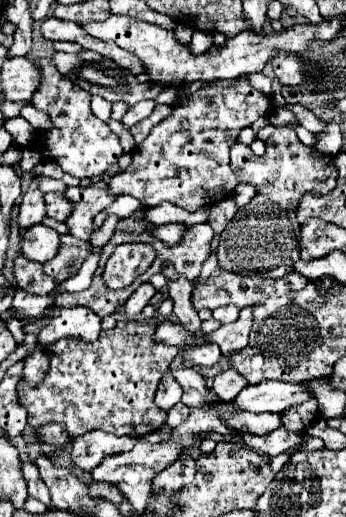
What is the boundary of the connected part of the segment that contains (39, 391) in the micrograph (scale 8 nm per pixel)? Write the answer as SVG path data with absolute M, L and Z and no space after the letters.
M119 321L113 329L103 331L99 339L93 343L85 343L73 337L63 337L55 341L51 347L45 349L49 357L49 371L45 379L37 385L31 385L27 381L21 381L17 385L19 397L29 411L29 425L35 429L49 421L63 423L71 439L95 429L101 429L113 435L129 435L129 437L145 437L147 433L161 429L161 425L167 421L167 413L159 409L153 399L163 373L169 369L179 349L169 347L165 343L157 343L153 335L155 335L153 321L145 321L145 323Z

